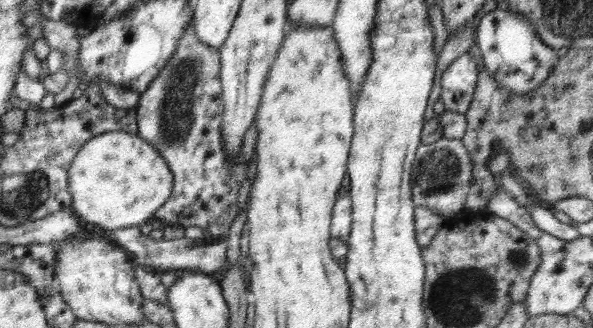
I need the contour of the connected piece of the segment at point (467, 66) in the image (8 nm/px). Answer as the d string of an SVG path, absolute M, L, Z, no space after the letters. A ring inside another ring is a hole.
M465 53L443 71L440 99L447 111L462 115L467 112L477 87L479 65L475 54Z

